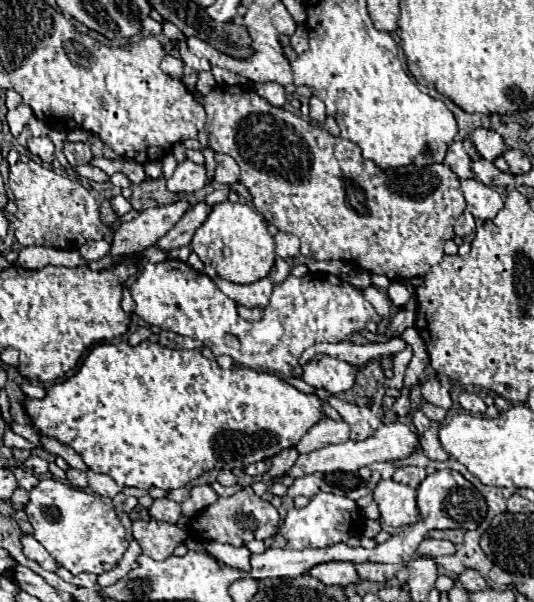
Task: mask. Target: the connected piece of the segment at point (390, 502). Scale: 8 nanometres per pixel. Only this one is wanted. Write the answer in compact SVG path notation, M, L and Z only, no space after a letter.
M381 480L373 490L373 500L379 506L381 522L393 528L409 526L419 520L419 510L415 504L415 490L397 484L393 480Z

